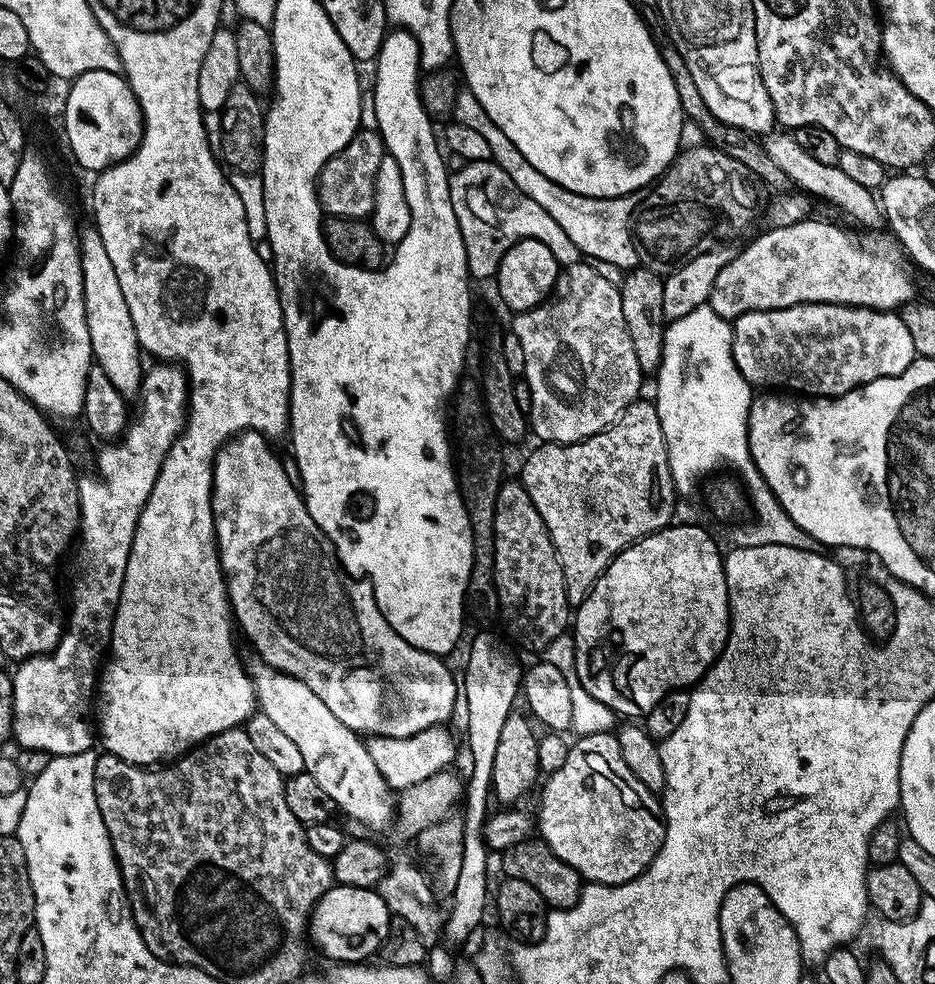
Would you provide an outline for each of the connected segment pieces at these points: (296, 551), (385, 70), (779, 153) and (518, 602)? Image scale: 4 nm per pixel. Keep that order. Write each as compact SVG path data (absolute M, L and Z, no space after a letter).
M242 432L220 447L216 461L212 464L212 514L216 531L216 549L220 552L220 568L224 572L224 585L228 588L228 602L232 605L232 614L239 631L241 628L245 638L256 647L255 655L259 659L280 672L306 682L306 686L310 686L310 690L314 690L314 694L318 694L318 698L326 702L326 707L334 713L334 718L338 718L342 726L354 730L361 737L410 738L422 730L447 725L452 711L458 708L457 677L456 680L452 677L451 670L444 665L445 661L441 657L418 650L410 646L410 642L403 640L386 622L386 618L377 606L371 584L363 578L350 578L348 573L340 567L334 546L324 537L322 530L314 522L314 518L310 518L308 508L304 505L301 489L294 483L290 472L290 477L288 477L283 462L272 453L268 444L269 441L259 432Z
M403 30L389 31L376 56L374 67L376 67L376 104L380 107L378 131L384 138L387 155L392 156L394 162L398 162L413 225L455 226L458 214L454 214L454 206L450 202L448 185L450 168L444 165L445 153L442 151L438 132L432 129L434 121L428 115L420 97L422 79L420 47L414 34Z
M769 135L765 139L769 140L763 141L762 147L764 151L770 154L770 158L774 158L774 162L778 165L778 170L782 170L782 174L786 174L789 181L801 193L807 194L812 198L817 198L816 196L818 196L820 199L834 204L846 212L852 219L857 220L864 228L876 228L879 224L882 224L880 201L873 195L867 184L854 182L849 176L842 174L840 168L826 166L823 162L817 162L814 158L810 158L810 154L806 154L806 150L802 150L802 146L798 146L795 135L776 135Z
M516 478L505 479L498 490L498 502L494 510L494 574L496 593L500 599L498 616L501 621L504 619L503 631L513 641L516 639L524 648L543 650L566 632L570 624L570 605L564 589L562 566L542 522L542 514L538 514L534 502L530 502L530 494L526 494L524 485Z

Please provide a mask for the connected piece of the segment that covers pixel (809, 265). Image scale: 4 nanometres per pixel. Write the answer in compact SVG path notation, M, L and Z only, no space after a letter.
M809 218L794 226L768 228L757 240L750 241L744 249L741 247L734 259L718 270L718 278L714 278L712 309L724 320L735 322L747 312L789 308L795 304L850 304L853 308L877 308L886 312L899 310L917 299L916 284L908 273L909 265L899 251L887 252L872 244L855 244L838 225L816 219Z

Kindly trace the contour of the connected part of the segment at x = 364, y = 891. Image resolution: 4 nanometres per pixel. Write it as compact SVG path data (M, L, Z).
M345 884L327 888L319 902L312 907L312 919L308 922L311 943L315 947L317 944L330 959L336 960L332 962L355 964L367 961L367 956L375 957L393 918L389 901L387 904L378 893L376 888Z

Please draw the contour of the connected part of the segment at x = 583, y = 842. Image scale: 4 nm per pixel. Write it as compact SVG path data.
M611 731L579 737L571 745L566 762L550 773L543 784L539 789L539 839L548 844L550 850L554 850L554 854L558 854L562 862L566 862L566 866L574 866L581 881L593 884L625 884L644 873L652 859L660 853L664 844L661 801L657 793L646 790L646 786L642 786L642 782L638 782L638 778L630 774L630 766L626 766L622 750Z

